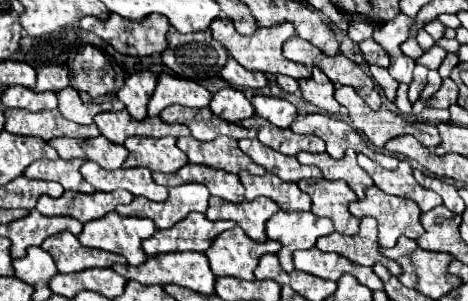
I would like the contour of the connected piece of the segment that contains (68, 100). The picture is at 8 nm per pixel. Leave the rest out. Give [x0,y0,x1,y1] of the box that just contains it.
[58,86,124,124]

